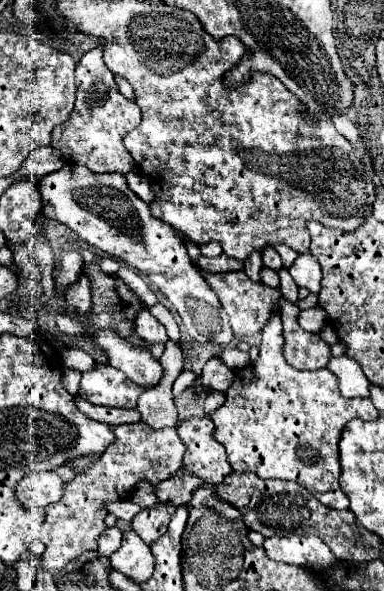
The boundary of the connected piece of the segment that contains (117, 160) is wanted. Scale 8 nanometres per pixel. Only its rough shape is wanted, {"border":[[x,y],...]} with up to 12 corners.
{"border":[[102,45],[76,63],[62,159],[94,173],[134,169],[122,139],[140,107],[120,95]]}

